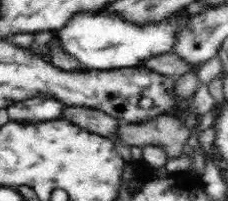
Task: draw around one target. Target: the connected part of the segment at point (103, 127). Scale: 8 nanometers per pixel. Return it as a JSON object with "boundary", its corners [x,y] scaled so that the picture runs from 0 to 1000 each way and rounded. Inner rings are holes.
{"boundary":[[[285,532],[276,572],[303,572],[294,582],[303,607],[465,687],[482,687],[504,662],[504,642],[535,617],[531,602],[461,572],[443,547],[382,542],[382,532]]]}

